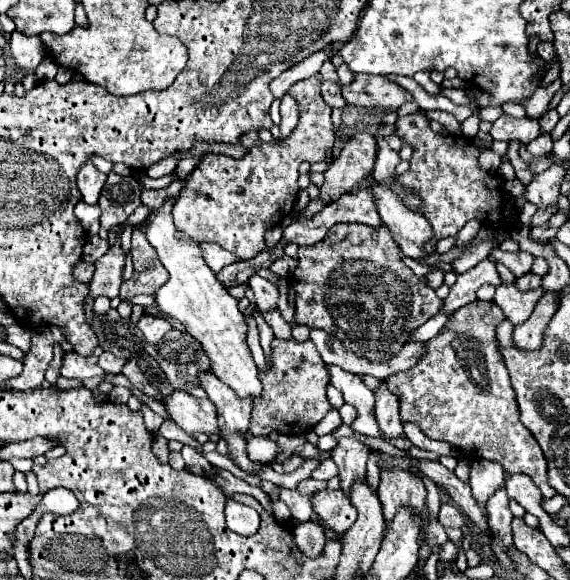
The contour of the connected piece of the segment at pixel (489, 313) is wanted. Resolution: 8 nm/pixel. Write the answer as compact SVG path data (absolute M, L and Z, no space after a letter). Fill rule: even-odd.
M474 301L460 307L450 315L440 333L426 343L428 351L418 357L418 363L408 371L388 377L388 385L390 391L394 391L396 395L400 393L402 397L400 417L404 423L416 423L430 439L446 441L468 457L500 463L504 467L506 479L516 473L524 473L538 485L544 497L552 497L554 491L550 489L550 485L546 485L544 453L542 449L538 449L538 441L534 441L534 435L518 421L516 395L510 385L508 369L502 361L502 355L498 353L496 325L502 319L504 313L502 309L498 309L498 305L494 305L494 301Z

